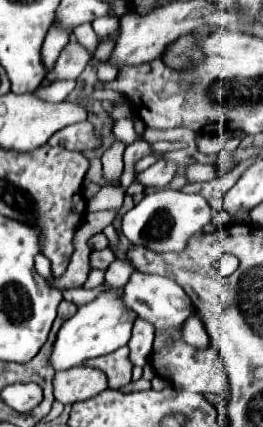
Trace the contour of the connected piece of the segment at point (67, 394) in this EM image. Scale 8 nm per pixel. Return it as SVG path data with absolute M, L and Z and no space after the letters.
M75 366L67 370L55 372L53 378L53 394L61 404L75 404L81 400L89 400L101 390L107 388L107 378L101 370Z

